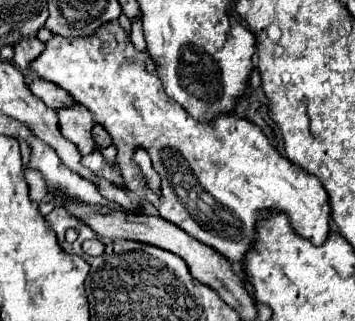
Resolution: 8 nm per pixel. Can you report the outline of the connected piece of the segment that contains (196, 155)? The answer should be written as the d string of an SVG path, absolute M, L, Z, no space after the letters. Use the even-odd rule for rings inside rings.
M118 21L104 25L102 29L98 29L96 35L88 39L54 37L52 41L46 43L46 49L38 57L38 61L32 63L32 71L38 77L66 89L80 105L88 107L94 113L96 121L112 135L112 143L118 147L116 165L124 177L124 187L130 193L134 193L140 201L150 203L162 219L178 225L200 243L214 247L232 265L236 265L236 271L240 271L242 275L244 275L244 257L254 245L256 225L272 217L274 213L284 213L292 229L300 237L312 241L314 245L322 245L328 239L330 201L318 177L298 169L288 159L284 159L268 143L260 127L256 127L254 123L246 119L238 119L236 115L228 113L226 117L220 115L214 121L214 125L194 121L182 105L178 105L174 99L170 99L164 93L156 67L150 61L148 53L140 53L134 49L130 37L124 33ZM138 147L148 151L152 165L162 179L160 195L156 195L146 185L146 179L142 177L140 167L132 161L132 155L136 153Z

